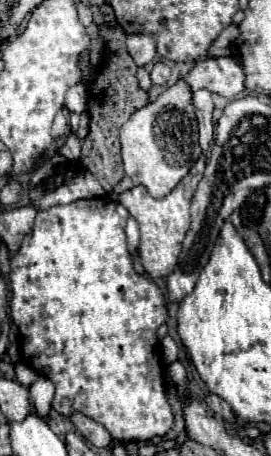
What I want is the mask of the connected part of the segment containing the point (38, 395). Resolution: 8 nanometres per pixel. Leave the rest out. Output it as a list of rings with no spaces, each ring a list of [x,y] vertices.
[[[40,376],[30,386],[30,396],[32,396],[32,402],[34,402],[36,414],[40,418],[46,418],[50,414],[50,404],[52,404],[52,398],[54,398],[54,384],[48,378]]]

